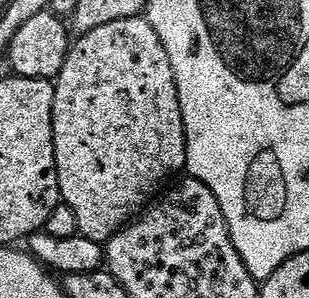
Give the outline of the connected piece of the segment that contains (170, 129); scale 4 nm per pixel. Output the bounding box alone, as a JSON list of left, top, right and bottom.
[52,16,188,242]

